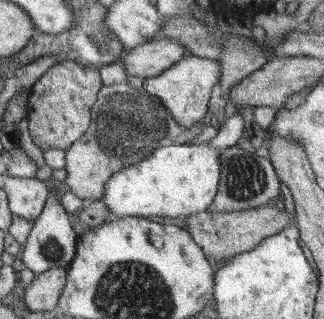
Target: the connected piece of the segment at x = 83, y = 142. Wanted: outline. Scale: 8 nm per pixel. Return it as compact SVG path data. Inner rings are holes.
M127 81L102 86L96 104L91 108L87 131L65 151L64 169L68 171L68 176L63 184L81 199L99 200L104 194L104 186L115 172L145 160L155 149L183 145L205 126L203 118L191 129L181 127L170 110L155 101L154 96L144 90L144 86L132 88Z

